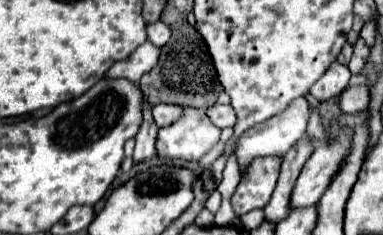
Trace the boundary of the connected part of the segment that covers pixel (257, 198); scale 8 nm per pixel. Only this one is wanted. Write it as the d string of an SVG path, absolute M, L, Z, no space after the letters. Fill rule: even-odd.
M254 158L242 172L242 180L232 194L232 208L236 216L242 216L254 208L264 208L276 186L282 158Z

